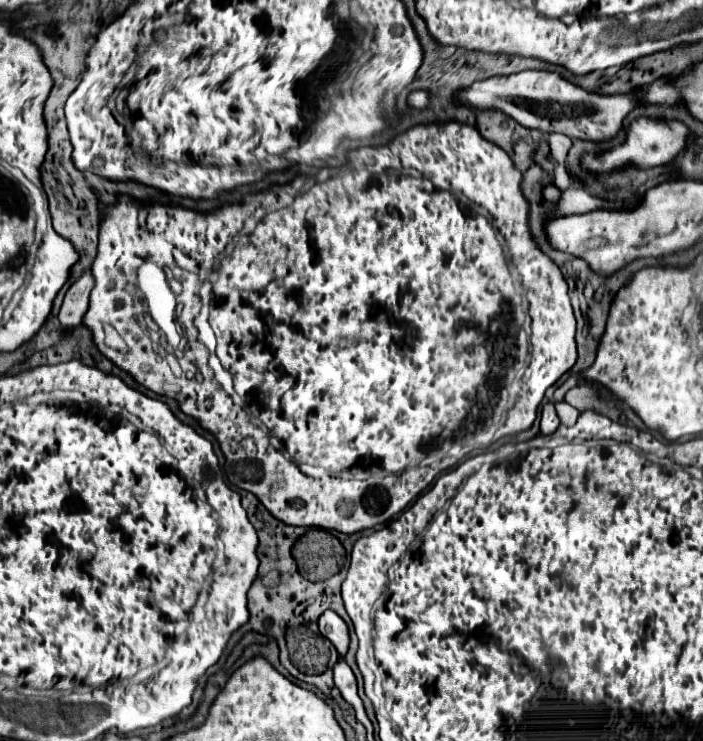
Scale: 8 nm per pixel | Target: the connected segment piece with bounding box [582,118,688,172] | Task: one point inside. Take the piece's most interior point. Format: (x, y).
(650, 143)

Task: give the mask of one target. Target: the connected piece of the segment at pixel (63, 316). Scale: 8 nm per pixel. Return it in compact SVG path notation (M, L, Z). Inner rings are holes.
M72 284L64 296L64 304L60 308L60 324L62 328L76 328L82 322L82 316L88 310L88 284Z

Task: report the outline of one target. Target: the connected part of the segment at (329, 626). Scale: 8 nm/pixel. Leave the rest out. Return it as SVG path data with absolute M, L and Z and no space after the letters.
M326 610L326 612L320 616L318 626L320 626L322 636L326 636L326 638L334 644L334 648L338 650L338 654L344 658L346 652L348 652L348 644L350 644L346 622L344 622L336 612Z

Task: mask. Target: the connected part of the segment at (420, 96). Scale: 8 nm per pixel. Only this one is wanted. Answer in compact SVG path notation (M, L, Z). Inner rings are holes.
M416 90L408 96L408 106L416 108L416 110L426 110L430 104L430 94L426 90Z

